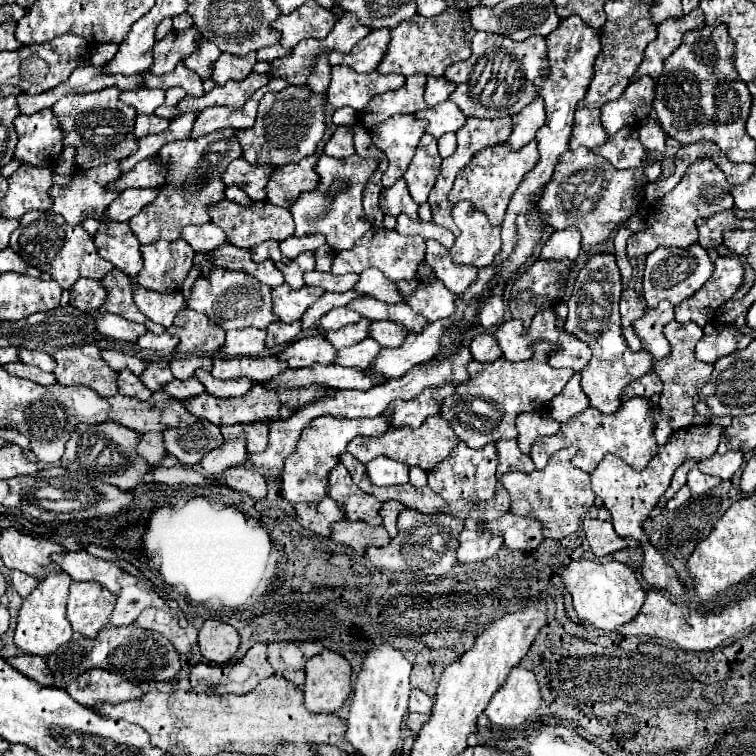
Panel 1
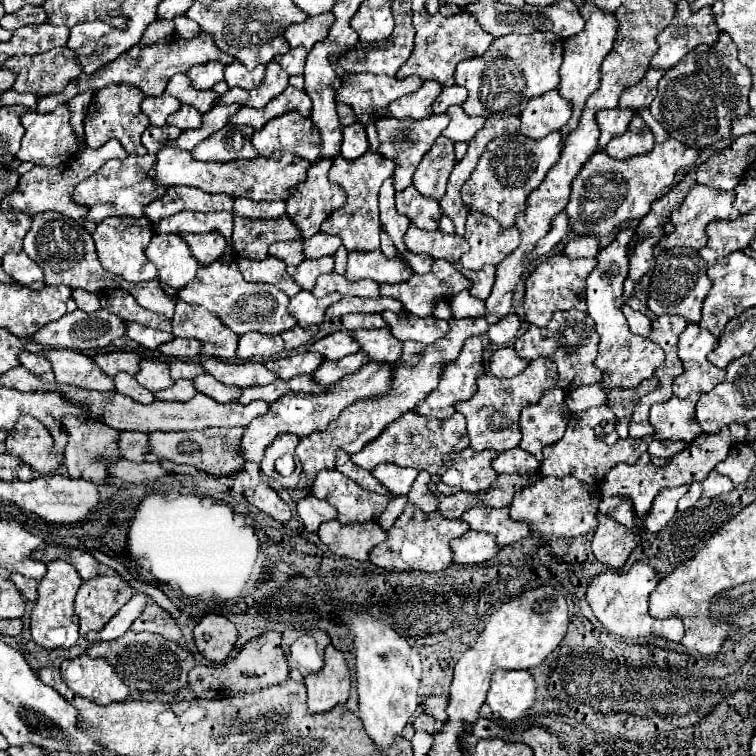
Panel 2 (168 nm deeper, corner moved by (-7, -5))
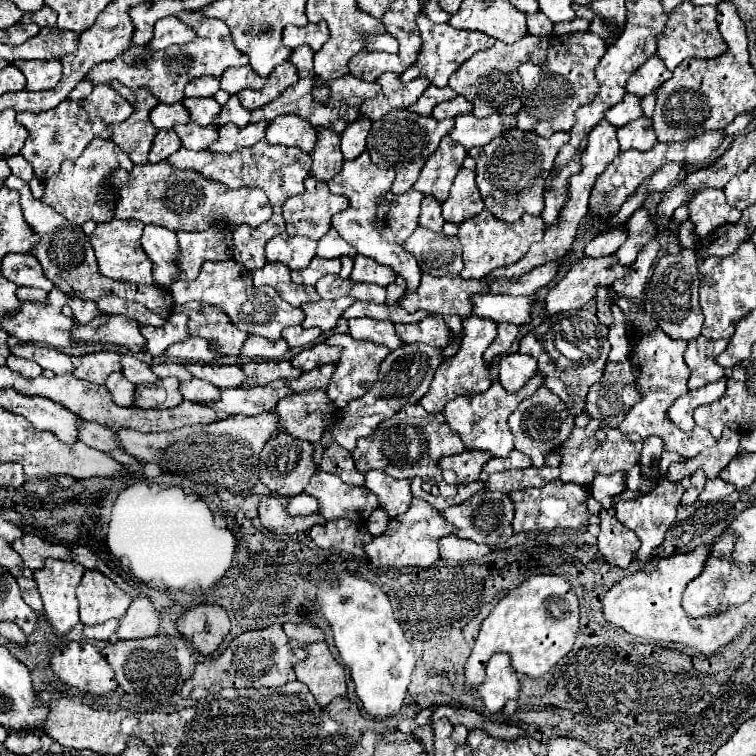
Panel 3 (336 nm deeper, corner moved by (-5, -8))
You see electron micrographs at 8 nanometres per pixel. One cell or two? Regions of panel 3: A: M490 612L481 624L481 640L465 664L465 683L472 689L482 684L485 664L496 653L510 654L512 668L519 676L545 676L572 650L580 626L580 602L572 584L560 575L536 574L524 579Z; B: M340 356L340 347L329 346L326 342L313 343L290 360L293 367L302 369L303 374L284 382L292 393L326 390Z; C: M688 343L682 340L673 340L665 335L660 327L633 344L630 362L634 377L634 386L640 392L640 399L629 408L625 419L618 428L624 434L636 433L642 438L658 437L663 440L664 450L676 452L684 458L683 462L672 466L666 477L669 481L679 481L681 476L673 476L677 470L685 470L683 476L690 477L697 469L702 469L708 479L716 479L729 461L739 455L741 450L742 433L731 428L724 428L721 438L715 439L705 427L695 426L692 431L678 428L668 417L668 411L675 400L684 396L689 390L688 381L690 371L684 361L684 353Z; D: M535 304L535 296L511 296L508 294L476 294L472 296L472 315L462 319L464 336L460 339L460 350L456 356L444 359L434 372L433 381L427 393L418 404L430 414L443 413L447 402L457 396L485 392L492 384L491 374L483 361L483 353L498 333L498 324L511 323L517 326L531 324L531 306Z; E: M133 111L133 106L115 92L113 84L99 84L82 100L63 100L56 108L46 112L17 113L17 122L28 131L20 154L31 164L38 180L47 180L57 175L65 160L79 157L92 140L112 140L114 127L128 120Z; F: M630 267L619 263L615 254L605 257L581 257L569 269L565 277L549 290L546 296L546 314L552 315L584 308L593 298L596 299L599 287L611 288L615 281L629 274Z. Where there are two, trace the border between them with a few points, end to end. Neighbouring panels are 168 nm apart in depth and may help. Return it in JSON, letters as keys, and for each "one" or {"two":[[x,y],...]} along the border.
{"A":"one","B":{"two":[[335,364],[325,363],[303,371]]},"C":{"two":[[718,439],[713,445],[705,447],[695,455],[684,459]]},"D":{"two":[[472,315],[475,314],[481,318],[492,318],[498,323]]},"E":"one","F":"one"}

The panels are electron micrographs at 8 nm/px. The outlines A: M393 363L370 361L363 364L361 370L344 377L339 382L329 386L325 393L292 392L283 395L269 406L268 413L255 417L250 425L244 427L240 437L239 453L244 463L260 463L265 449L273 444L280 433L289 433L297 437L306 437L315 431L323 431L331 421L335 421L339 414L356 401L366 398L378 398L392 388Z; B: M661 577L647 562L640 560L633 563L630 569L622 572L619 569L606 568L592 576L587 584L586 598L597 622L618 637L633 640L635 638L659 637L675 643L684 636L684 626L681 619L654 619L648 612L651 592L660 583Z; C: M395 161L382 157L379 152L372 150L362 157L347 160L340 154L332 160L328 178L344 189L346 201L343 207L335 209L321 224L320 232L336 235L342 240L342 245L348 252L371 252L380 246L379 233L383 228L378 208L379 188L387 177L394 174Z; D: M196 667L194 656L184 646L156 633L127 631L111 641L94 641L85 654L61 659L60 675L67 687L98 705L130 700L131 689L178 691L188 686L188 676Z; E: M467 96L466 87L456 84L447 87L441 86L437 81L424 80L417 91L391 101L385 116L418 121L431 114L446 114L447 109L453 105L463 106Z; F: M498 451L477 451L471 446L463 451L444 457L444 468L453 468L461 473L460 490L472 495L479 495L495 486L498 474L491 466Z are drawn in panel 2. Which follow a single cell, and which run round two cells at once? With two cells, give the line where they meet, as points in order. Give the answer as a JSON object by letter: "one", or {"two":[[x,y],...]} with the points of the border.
{"A":"one","B":"one","C":"one","D":{"two":[[85,655],[92,658],[101,657],[131,688]]},"E":{"two":[[443,86],[431,103],[432,113]]},"F":"one"}

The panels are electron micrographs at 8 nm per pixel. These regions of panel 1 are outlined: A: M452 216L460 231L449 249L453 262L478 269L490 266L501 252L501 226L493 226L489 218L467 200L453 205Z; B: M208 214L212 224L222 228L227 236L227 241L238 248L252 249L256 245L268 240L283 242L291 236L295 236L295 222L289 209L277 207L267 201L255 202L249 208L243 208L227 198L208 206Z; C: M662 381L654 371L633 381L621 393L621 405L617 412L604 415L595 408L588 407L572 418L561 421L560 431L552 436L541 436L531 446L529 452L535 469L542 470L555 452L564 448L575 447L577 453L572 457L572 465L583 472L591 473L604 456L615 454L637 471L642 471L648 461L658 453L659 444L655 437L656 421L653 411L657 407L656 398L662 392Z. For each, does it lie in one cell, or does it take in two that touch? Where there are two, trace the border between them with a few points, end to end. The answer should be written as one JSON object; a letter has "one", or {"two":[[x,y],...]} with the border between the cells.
{"A":"one","B":"one","C":{"two":[[655,398],[633,396],[621,403]]}}

